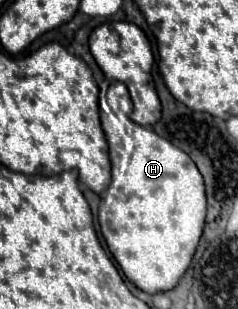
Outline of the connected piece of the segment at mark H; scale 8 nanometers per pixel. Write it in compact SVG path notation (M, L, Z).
M101 109L113 179L101 196L103 239L125 277L145 293L173 289L191 265L205 223L205 187L195 163L155 131L133 123L131 113Z

